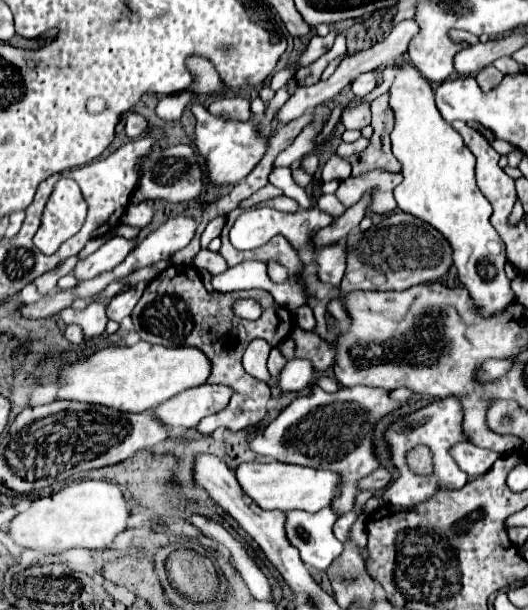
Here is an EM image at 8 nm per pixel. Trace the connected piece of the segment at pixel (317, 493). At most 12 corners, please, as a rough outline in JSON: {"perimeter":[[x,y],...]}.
{"perimeter":[[243,463],[235,477],[263,509],[315,513],[341,495],[341,475]]}

